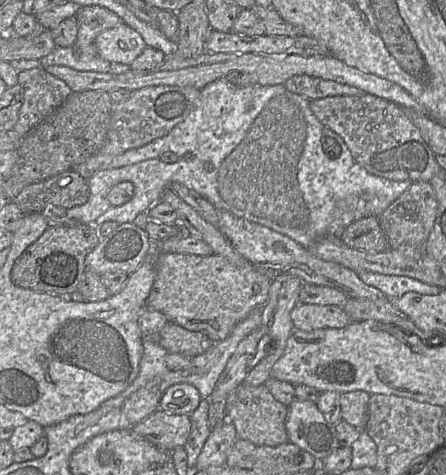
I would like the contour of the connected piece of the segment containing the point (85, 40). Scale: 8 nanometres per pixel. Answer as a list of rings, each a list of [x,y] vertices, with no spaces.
[[[97,5],[81,6],[75,17],[78,21],[78,35],[73,46],[79,52],[93,43],[102,31],[124,23],[117,14]]]

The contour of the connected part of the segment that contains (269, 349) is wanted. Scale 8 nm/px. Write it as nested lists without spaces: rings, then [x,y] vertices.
[[[276,272],[269,289],[268,300],[263,306],[261,326],[264,329],[264,336],[258,344],[255,358],[248,365],[244,384],[257,387],[264,385],[271,377],[272,368],[284,354],[287,341],[294,330],[291,312],[299,304],[298,296],[302,284],[300,278],[294,274]]]

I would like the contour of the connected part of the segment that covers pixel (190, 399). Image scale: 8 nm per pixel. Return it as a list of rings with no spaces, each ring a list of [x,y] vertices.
[[[187,383],[175,384],[163,393],[159,408],[170,414],[190,416],[200,401],[200,392],[196,387]]]

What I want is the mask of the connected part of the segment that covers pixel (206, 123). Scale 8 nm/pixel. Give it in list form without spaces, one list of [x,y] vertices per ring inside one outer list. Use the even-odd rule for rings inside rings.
[[[221,77],[209,84],[207,84],[205,87],[203,87],[202,89],[200,89],[200,94],[198,99],[195,102],[194,108],[192,109],[192,111],[189,113],[189,115],[185,118],[185,120],[183,120],[182,122],[180,122],[179,124],[177,124],[170,132],[169,134],[161,137],[161,138],[157,138],[155,140],[153,140],[152,142],[141,146],[139,148],[134,148],[134,149],[130,149],[122,154],[119,154],[115,157],[113,157],[113,159],[109,162],[109,164],[107,164],[107,169],[106,170],[100,170],[98,172],[95,172],[93,174],[91,174],[89,177],[87,177],[87,183],[89,185],[90,188],[90,194],[91,194],[91,185],[89,182],[93,182],[93,180],[98,180],[97,183],[99,184],[99,188],[98,188],[98,194],[97,194],[97,199],[96,199],[96,203],[99,204],[100,198],[103,196],[103,188],[102,188],[102,184],[106,184],[106,185],[116,185],[122,181],[130,181],[133,183],[134,185],[134,195],[133,197],[126,203],[120,205],[120,206],[115,206],[115,207],[110,207],[110,209],[108,209],[104,214],[102,214],[101,216],[99,216],[94,224],[96,226],[99,226],[101,224],[103,224],[104,222],[107,221],[114,221],[117,222],[118,224],[123,224],[123,223],[131,223],[135,220],[135,218],[137,217],[138,214],[143,213],[143,212],[147,212],[149,210],[150,207],[152,207],[154,204],[156,204],[157,202],[161,201],[161,197],[162,194],[164,193],[164,191],[168,188],[170,188],[171,184],[174,182],[179,182],[184,184],[185,186],[187,186],[188,188],[194,190],[195,192],[197,192],[198,194],[200,194],[202,197],[206,198],[211,204],[213,204],[218,210],[222,210],[222,211],[227,211],[230,212],[232,214],[234,214],[237,217],[243,218],[245,220],[248,220],[250,222],[254,222],[257,224],[260,224],[262,226],[268,227],[278,233],[281,233],[283,235],[288,236],[290,239],[295,240],[297,243],[301,244],[302,246],[304,246],[306,249],[309,248],[313,243],[315,243],[320,237],[323,236],[327,236],[327,235],[335,235],[338,236],[345,228],[347,228],[351,223],[356,222],[358,220],[361,220],[363,218],[367,218],[367,217],[379,217],[381,216],[384,211],[402,194],[404,193],[412,184],[413,182],[409,181],[409,180],[405,180],[405,181],[393,181],[393,180],[388,180],[379,176],[375,176],[371,173],[368,173],[358,162],[355,161],[355,159],[353,158],[350,150],[344,145],[343,141],[341,140],[341,137],[337,137],[334,138],[335,141],[339,144],[340,148],[341,148],[341,154],[338,158],[336,159],[332,159],[330,158],[323,150],[322,147],[322,138],[323,138],[323,128],[324,125],[318,120],[318,118],[314,115],[314,113],[312,112],[312,110],[310,109],[309,106],[310,100],[308,100],[307,98],[300,96],[298,94],[292,93],[290,92],[285,86],[284,84],[280,84],[280,85],[272,85],[272,86],[260,86],[260,85],[253,85],[253,86],[247,86],[247,87],[238,87],[236,85],[234,85],[232,82],[230,82],[229,80],[227,80],[225,77]],[[165,152],[172,152],[176,155],[177,160],[173,163],[168,163],[165,161],[162,161],[160,159],[160,157],[165,153]]]

